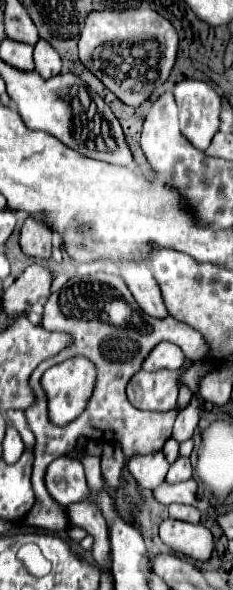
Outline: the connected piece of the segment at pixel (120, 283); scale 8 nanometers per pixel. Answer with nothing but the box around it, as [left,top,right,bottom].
[25,273,211,531]

